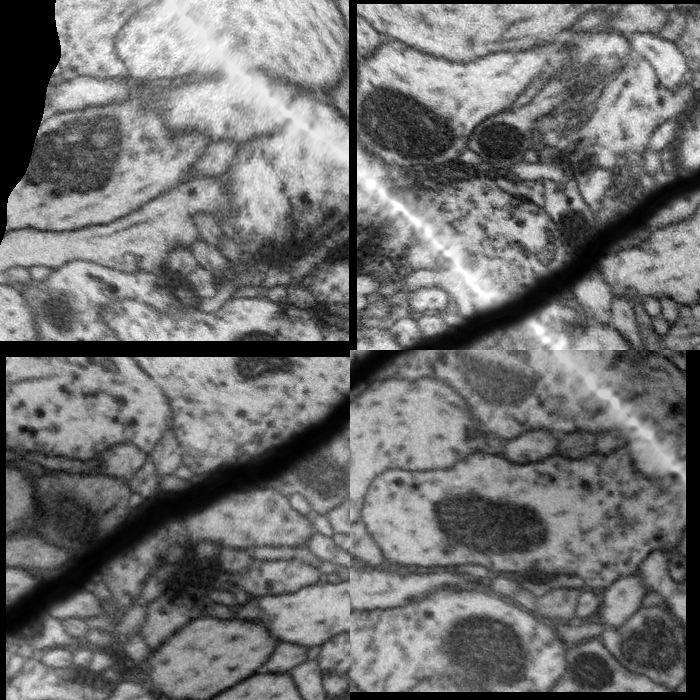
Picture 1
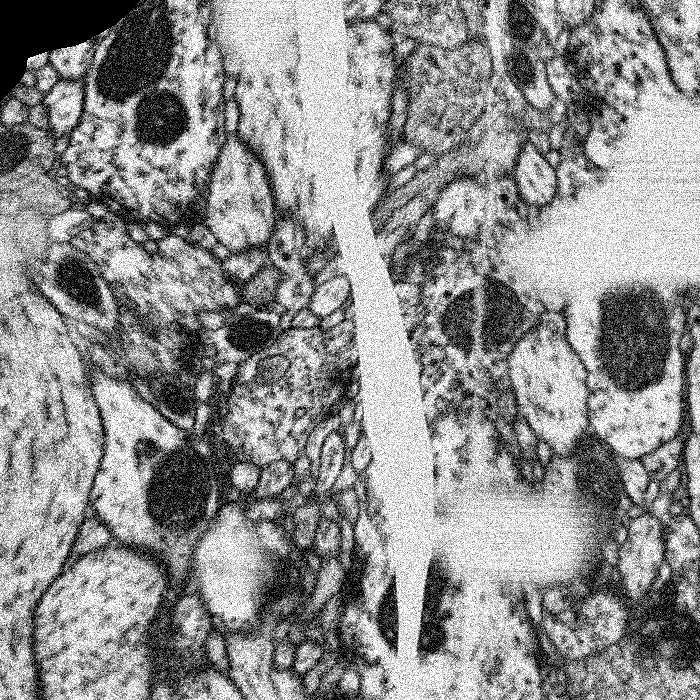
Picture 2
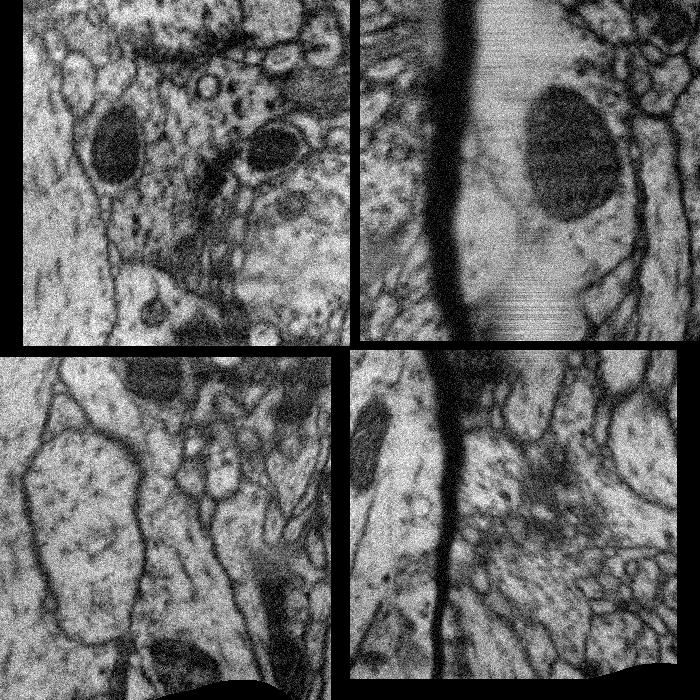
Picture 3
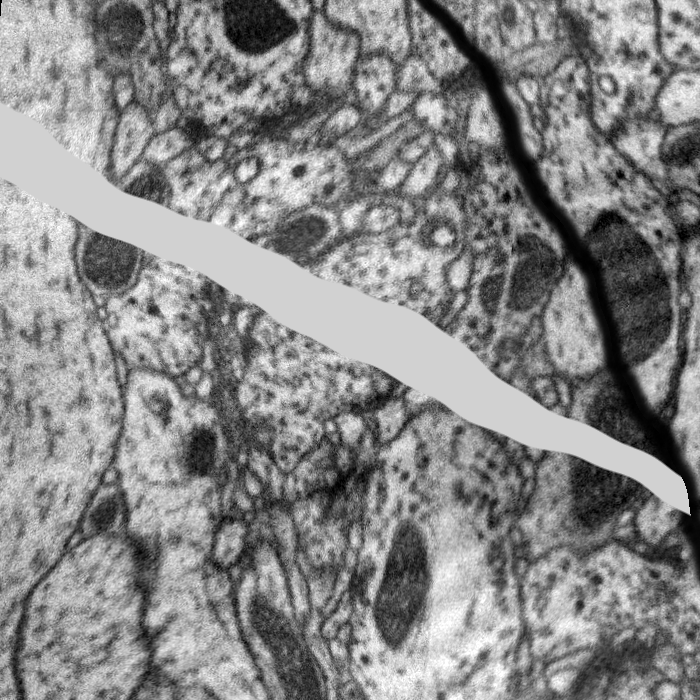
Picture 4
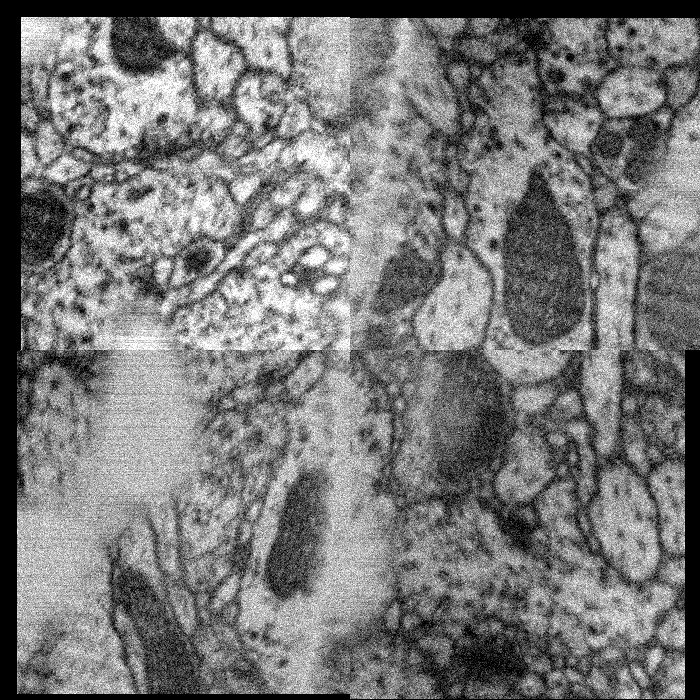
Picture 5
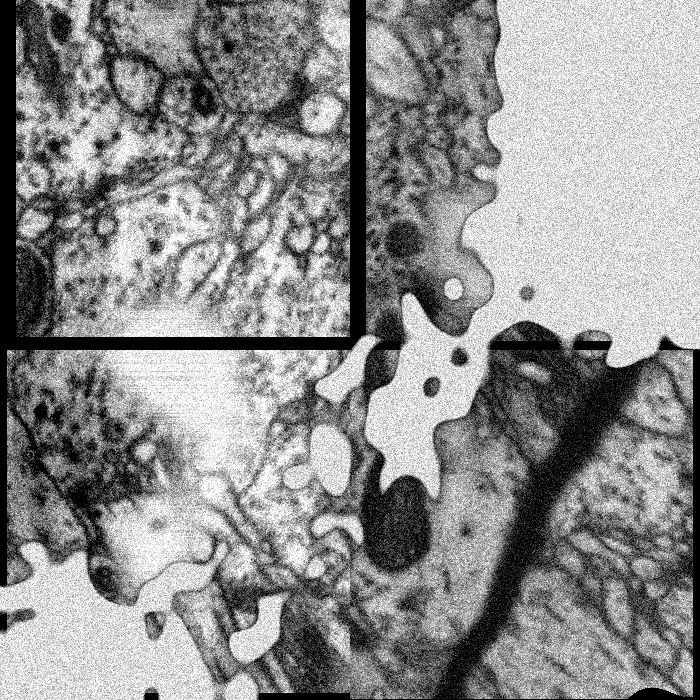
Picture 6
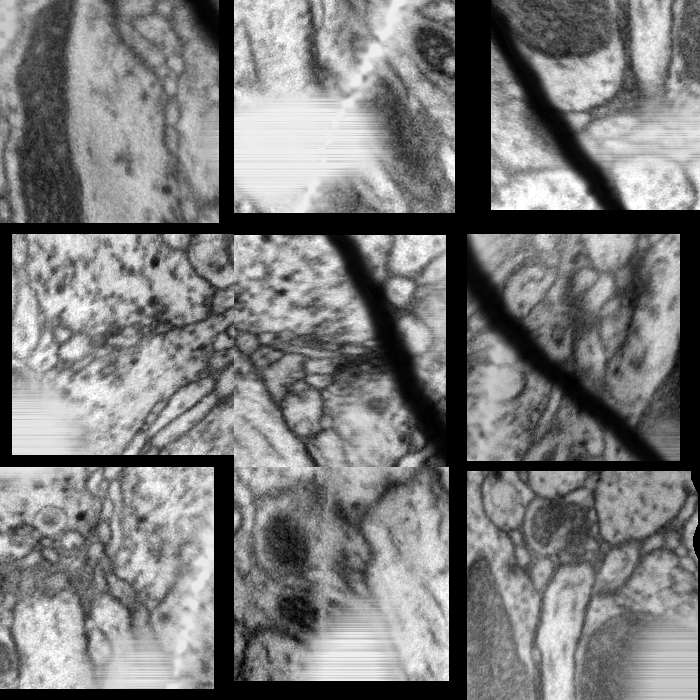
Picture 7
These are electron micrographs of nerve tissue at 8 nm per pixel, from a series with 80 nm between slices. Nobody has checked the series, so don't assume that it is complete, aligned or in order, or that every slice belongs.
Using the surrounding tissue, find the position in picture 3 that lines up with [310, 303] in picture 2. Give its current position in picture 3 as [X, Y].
[344, 122]

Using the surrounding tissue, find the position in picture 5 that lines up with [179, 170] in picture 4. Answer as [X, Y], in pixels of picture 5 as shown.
[75, 190]

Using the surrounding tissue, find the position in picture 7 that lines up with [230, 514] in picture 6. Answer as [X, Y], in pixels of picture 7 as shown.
[138, 630]

